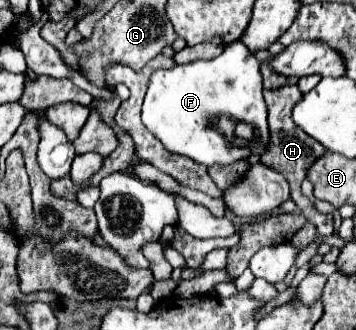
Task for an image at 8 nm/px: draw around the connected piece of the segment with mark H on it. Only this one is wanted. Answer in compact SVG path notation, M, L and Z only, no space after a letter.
M286 85L286 87L280 87L280 89L272 89L272 91L266 89L264 91L264 99L266 99L266 105L268 105L270 143L268 143L268 147L266 147L266 151L264 151L264 155L260 159L262 159L262 163L266 163L268 167L274 167L276 171L280 171L288 179L288 183L290 183L290 197L298 205L300 213L308 221L312 221L316 225L318 235L328 237L328 235L332 235L332 215L322 215L314 207L314 203L300 189L302 181L308 175L308 167L312 163L316 163L316 159L320 159L320 155L326 153L326 149L316 139L312 139L310 135L306 135L304 131L300 131L300 127L296 127L296 123L292 121L292 107L302 99L302 93L300 93L300 89L296 85Z

